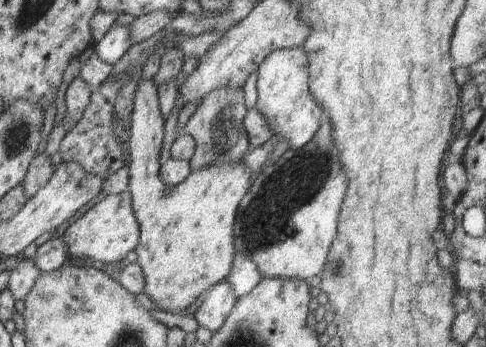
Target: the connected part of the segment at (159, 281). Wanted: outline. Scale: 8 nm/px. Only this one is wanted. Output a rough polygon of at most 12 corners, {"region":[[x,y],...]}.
{"region":[[137,85],[129,186],[143,294],[181,313],[229,276],[244,161],[167,185]]}

